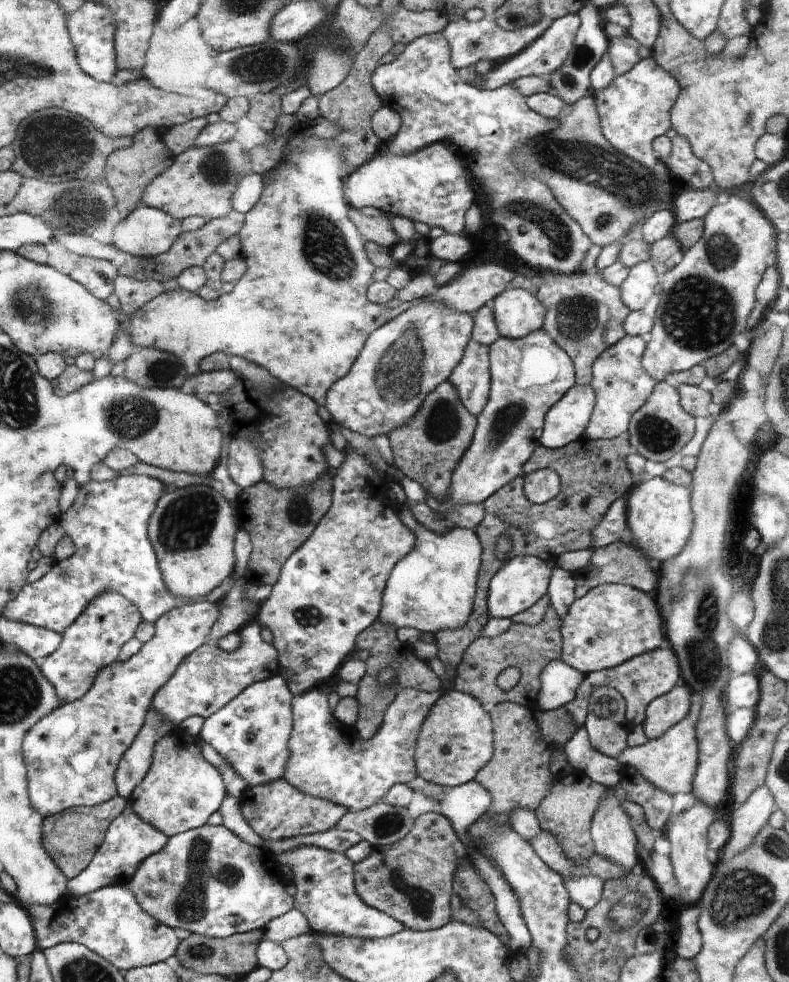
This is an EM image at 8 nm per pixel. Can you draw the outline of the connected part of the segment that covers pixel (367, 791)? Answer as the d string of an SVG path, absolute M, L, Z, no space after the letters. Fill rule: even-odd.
M321 685L294 695L293 731L284 779L298 791L353 811L367 809L382 801L387 790L396 783L412 785L418 782L415 765L417 736L423 720L441 694L442 690L425 693L418 689L397 689L396 698L386 709L381 728L369 741L358 734L355 725L347 725L330 713Z

